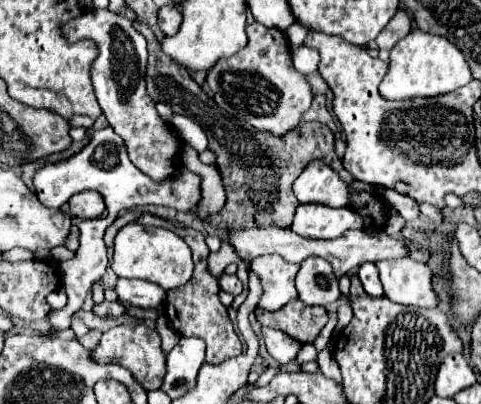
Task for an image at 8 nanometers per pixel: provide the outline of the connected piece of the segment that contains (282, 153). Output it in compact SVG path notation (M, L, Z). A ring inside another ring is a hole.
M136 21L136 25L142 29L142 35L148 41L148 95L156 103L174 105L170 107L174 113L188 115L202 125L208 137L208 149L218 155L216 167L226 189L226 205L218 213L208 215L210 225L222 229L246 229L262 223L282 229L290 227L296 211L296 207L292 207L292 183L312 159L324 159L346 183L352 181L352 175L342 167L338 155L334 153L334 133L326 125L318 121L302 123L282 137L268 135L268 131L256 131L254 127L244 127L240 121L232 119L224 109L220 109L216 101L192 81L184 67L164 55L158 39L146 23Z

